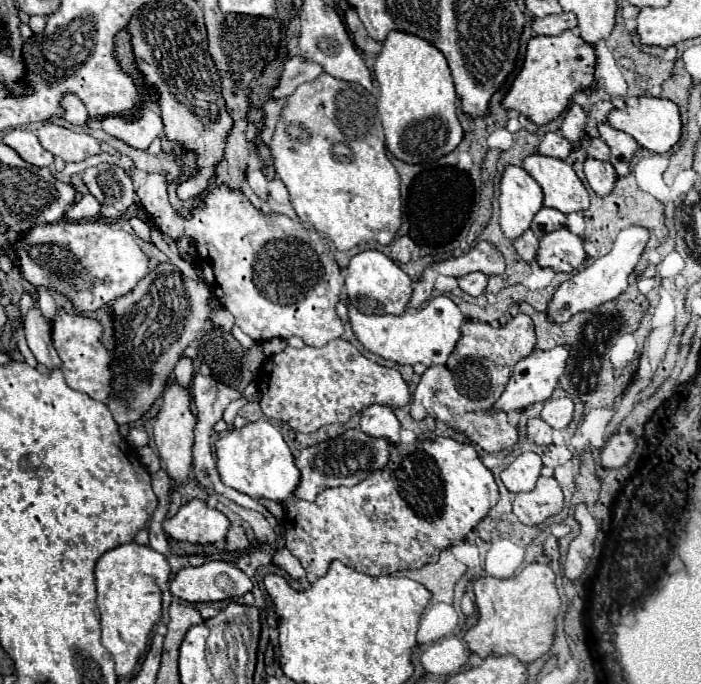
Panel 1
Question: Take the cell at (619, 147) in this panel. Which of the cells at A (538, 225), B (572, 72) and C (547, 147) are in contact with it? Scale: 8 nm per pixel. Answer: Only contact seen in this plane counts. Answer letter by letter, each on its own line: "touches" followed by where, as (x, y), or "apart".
A: apart
B: apart
C: apart

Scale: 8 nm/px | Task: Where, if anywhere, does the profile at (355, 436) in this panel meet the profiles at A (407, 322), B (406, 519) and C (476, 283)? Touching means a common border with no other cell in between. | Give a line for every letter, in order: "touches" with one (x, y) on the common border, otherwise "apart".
A: apart
B: touches (347, 486)
C: apart

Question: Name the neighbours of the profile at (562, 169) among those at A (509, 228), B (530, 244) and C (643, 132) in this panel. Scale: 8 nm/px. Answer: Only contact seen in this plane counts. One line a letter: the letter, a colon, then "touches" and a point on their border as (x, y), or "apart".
A: touches (535, 182)
B: apart
C: apart

